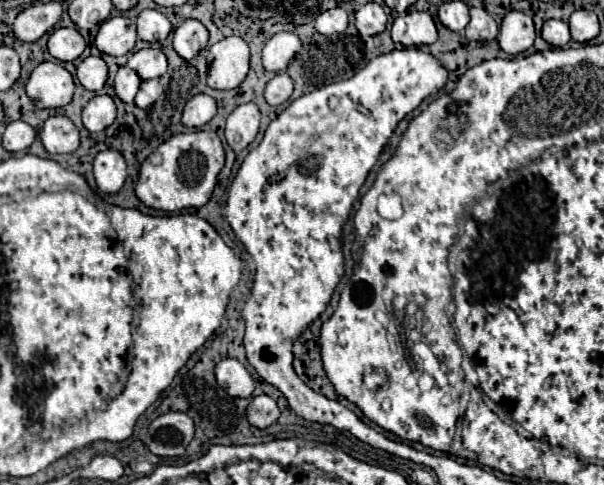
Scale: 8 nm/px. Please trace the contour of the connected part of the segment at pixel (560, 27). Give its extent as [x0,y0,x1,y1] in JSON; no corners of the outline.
[542,20,570,46]

